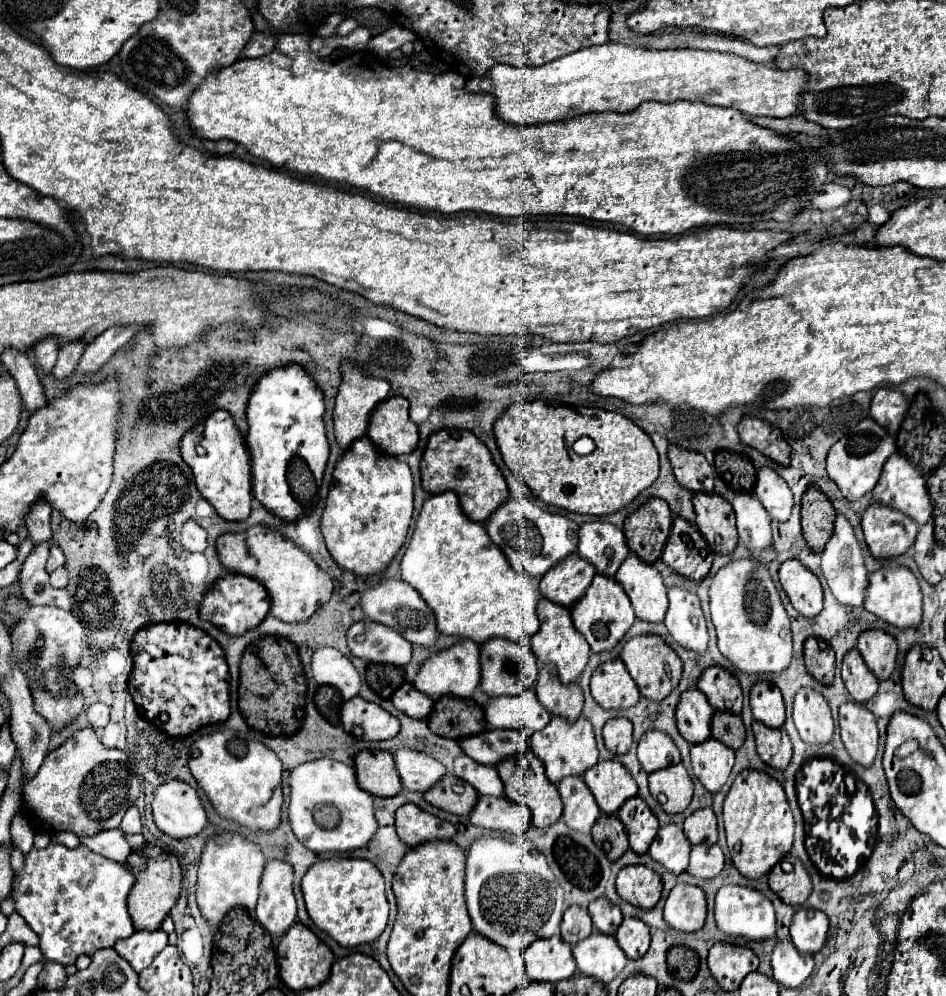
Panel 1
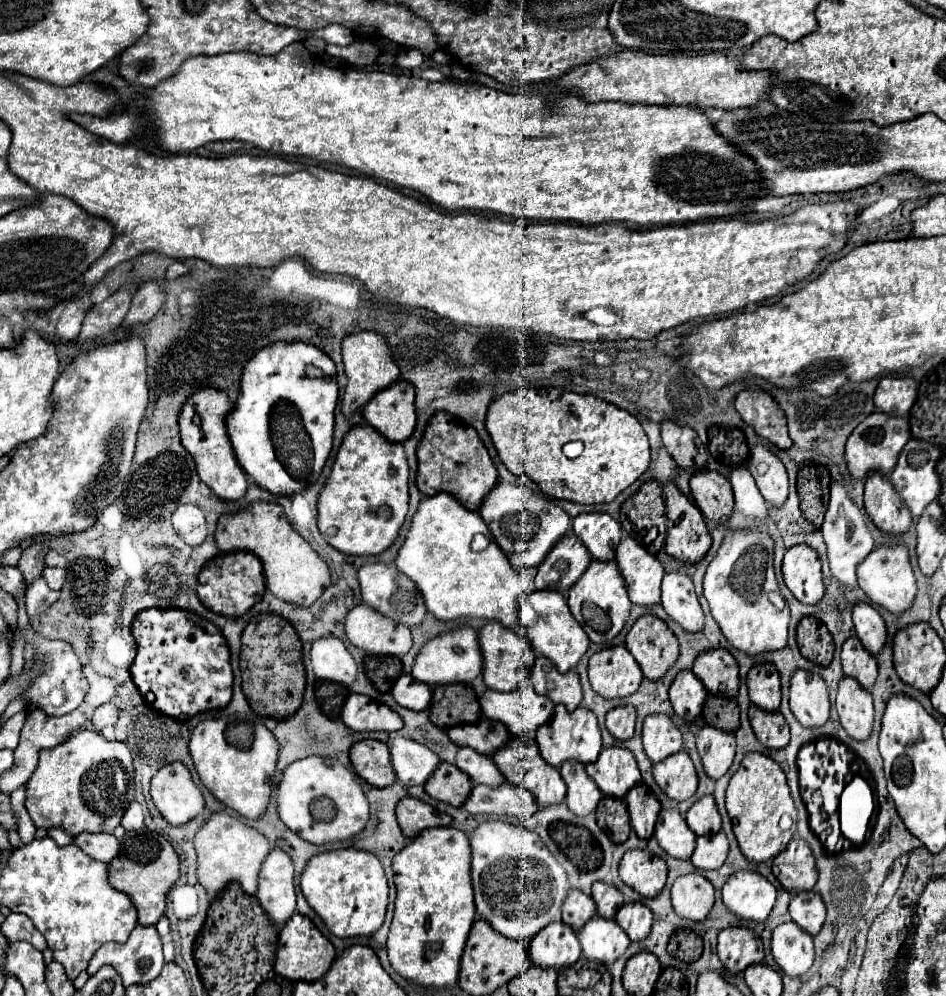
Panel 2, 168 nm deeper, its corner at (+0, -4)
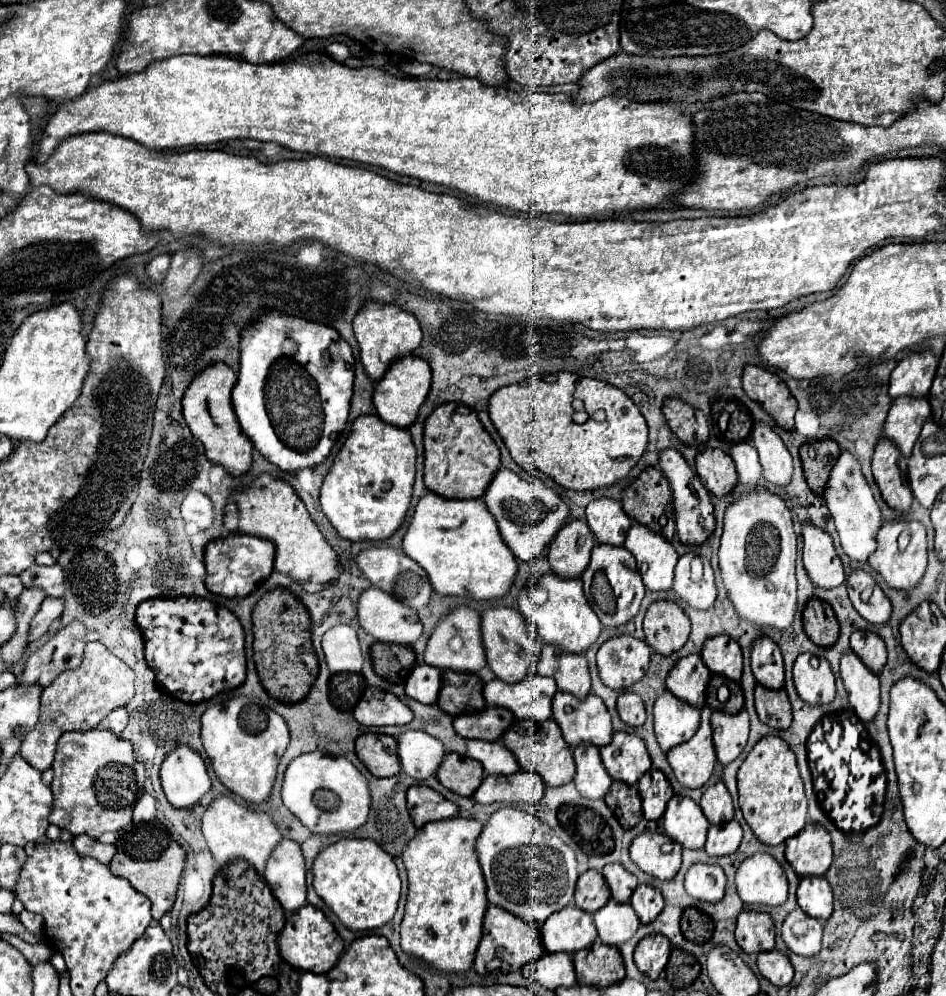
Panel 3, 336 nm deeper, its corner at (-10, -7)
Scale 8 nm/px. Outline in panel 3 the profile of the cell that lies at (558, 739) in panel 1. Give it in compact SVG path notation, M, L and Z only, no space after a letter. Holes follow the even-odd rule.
M557 691L553 701L553 719L569 747L581 743L603 747L611 743L611 715L597 695L587 695L579 701L569 693Z

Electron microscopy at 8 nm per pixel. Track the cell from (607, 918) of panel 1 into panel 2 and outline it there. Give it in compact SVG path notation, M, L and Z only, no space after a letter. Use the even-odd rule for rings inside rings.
M595 882L593 892L591 892L595 904L597 904L597 914L601 916L615 916L615 912L623 906L623 894L607 882Z

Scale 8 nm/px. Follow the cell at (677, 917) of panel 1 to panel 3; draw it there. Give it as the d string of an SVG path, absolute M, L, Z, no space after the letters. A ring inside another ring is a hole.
M691 865L685 875L685 891L689 897L717 903L725 893L725 873L719 865Z

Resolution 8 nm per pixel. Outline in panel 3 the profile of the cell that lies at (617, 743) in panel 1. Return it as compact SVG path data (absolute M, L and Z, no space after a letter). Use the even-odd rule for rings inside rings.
M623 693L623 695L619 695L619 699L617 699L617 711L619 711L621 721L625 725L629 725L629 727L639 727L645 721L643 701L635 693Z

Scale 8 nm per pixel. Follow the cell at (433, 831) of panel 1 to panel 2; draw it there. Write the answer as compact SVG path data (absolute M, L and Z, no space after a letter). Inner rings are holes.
M407 796L397 804L397 822L407 838L415 838L415 834L423 832L425 828L451 826L451 816L445 812L437 812L423 800Z

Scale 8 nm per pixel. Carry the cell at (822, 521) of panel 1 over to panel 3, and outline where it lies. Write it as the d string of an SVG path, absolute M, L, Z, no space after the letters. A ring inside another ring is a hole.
M817 441L801 447L801 461L807 485L817 497L823 497L823 489L827 485L827 477L839 459L841 449L835 441Z

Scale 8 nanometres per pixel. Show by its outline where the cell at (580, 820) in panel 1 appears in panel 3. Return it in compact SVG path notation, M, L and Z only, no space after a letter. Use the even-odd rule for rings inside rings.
M579 745L573 749L573 759L577 765L573 783L579 793L587 799L603 799L613 781L603 769L599 749L595 749L595 745Z

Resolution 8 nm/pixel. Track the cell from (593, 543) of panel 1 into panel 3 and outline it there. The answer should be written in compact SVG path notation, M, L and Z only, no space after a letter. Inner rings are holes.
M597 499L587 505L587 525L599 545L623 545L623 537L633 521L625 515L621 503Z

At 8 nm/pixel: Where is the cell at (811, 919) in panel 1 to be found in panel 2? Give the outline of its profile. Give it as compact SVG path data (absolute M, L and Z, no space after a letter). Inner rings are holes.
M801 890L793 894L789 914L803 930L809 930L809 934L815 936L825 922L825 904L817 892Z

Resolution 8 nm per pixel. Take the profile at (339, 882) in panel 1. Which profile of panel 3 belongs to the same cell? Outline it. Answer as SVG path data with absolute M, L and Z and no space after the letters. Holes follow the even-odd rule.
M341 839L313 863L313 887L327 907L339 917L339 921L351 931L377 929L387 925L399 903L401 879L391 855L371 839Z

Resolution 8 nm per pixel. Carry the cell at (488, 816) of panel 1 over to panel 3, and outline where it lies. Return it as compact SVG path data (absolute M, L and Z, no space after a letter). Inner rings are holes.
M519 769L517 773L499 781L499 775L483 779L481 787L473 793L473 799L481 805L491 803L535 803L539 805L545 795L545 785L537 773Z

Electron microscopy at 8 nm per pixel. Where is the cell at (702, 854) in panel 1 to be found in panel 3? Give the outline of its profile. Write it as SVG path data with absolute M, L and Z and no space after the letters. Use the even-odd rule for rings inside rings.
M735 819L729 823L711 825L709 835L707 835L707 843L705 843L705 851L711 857L733 855L741 843L741 837L743 837L743 831Z

